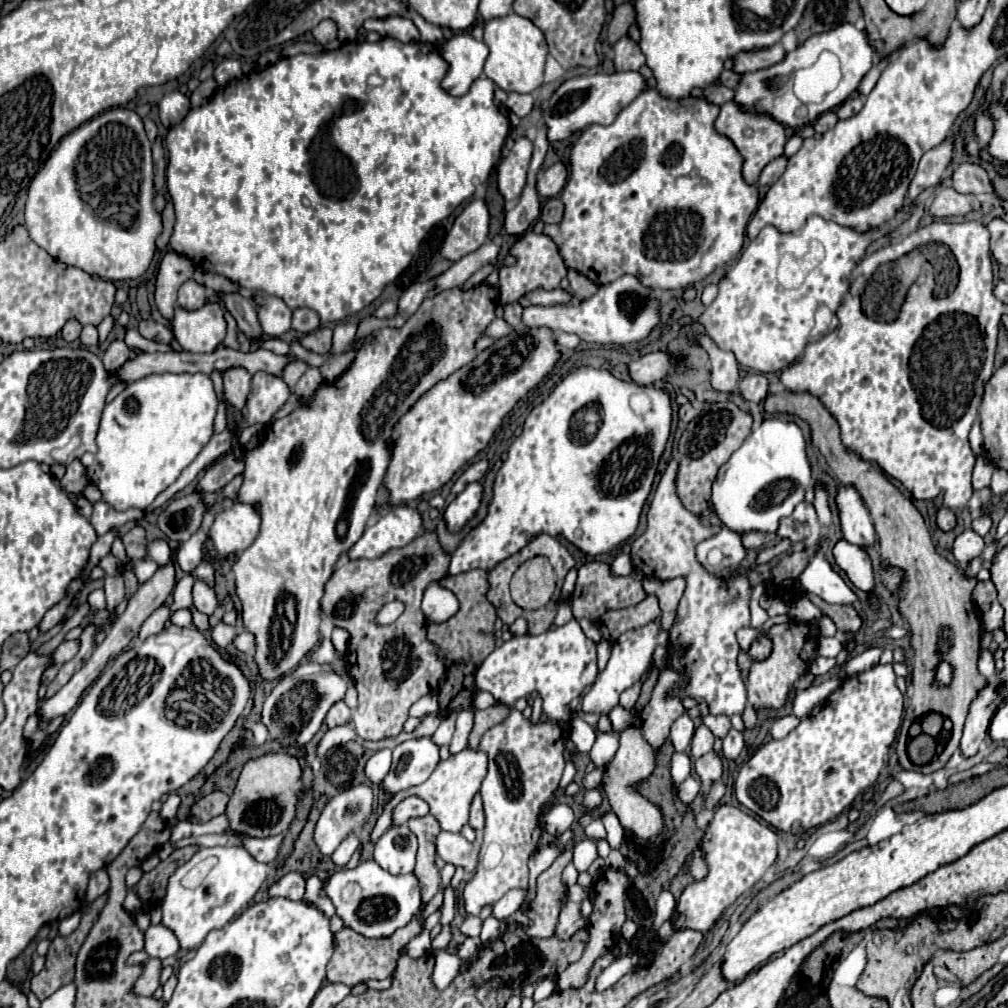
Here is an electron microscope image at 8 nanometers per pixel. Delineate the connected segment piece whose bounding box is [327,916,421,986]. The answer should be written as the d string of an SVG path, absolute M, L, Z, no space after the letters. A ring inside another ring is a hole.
M417 916L403 930L397 930L391 938L381 938L381 940L361 936L359 932L351 930L351 928L341 928L335 934L335 952L333 952L333 958L331 958L329 966L327 966L327 980L329 982L341 982L341 984L353 986L359 980L371 980L371 978L373 980L381 980L381 978L391 976L393 970L395 970L397 958L401 954L399 950L409 940L413 940L419 932L421 932L421 924L419 924Z

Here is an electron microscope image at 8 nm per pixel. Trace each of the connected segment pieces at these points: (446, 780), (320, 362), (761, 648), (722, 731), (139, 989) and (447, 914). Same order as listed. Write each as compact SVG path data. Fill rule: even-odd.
M465 748L457 754L451 754L447 760L439 762L437 768L433 770L433 774L429 776L427 782L423 782L421 786L415 786L415 788L409 788L393 794L379 818L377 818L377 824L373 826L373 832L371 832L371 842L377 842L377 838L381 838L391 826L393 826L393 808L411 794L423 798L429 806L431 806L431 814L435 814L435 818L439 820L441 824L441 830L447 830L447 832L459 832L465 824L467 824L467 818L469 818L469 804L471 804L471 798L475 796L475 792L479 790L483 778L487 774L487 754L481 752L481 750L473 750L473 748Z
M300 343L291 344L291 352L294 356L311 367L317 367L325 382L333 384L353 362L356 353L347 351L337 356L321 356L305 349Z
M761 632L759 638L753 642L753 646L751 646L751 650L749 650L749 658L751 658L751 660L763 660L763 658L767 658L769 652L771 652L771 642L769 642L769 638L765 638L765 634Z
M707 714L705 718L703 718L703 724L717 736L717 738L725 738L725 734L727 734L727 730L731 728L731 720L729 720L729 716L713 716L713 714Z
M153 958L143 966L143 976L135 984L135 994L153 996L153 992L159 988L159 966L161 960L153 960Z
M447 886L443 890L445 894L445 904L443 904L443 916L441 916L441 924L449 924L455 916L455 892L451 886Z

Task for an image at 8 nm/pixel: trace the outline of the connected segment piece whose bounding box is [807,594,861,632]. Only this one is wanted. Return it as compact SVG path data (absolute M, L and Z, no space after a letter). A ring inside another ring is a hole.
M807 594L807 598L809 598L825 616L829 616L829 618L835 622L835 626L839 628L839 632L845 632L845 630L857 632L857 630L859 630L861 618L859 618L859 614L853 610L853 606L827 604L827 602L823 602L821 598L815 598L815 594Z

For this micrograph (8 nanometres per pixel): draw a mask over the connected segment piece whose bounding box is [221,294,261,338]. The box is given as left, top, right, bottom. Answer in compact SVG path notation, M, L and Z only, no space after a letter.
M221 294L225 308L231 312L231 316L237 320L237 326L249 336L249 338L259 338L261 336L261 324L257 320L257 312L253 304L243 298L241 294Z

